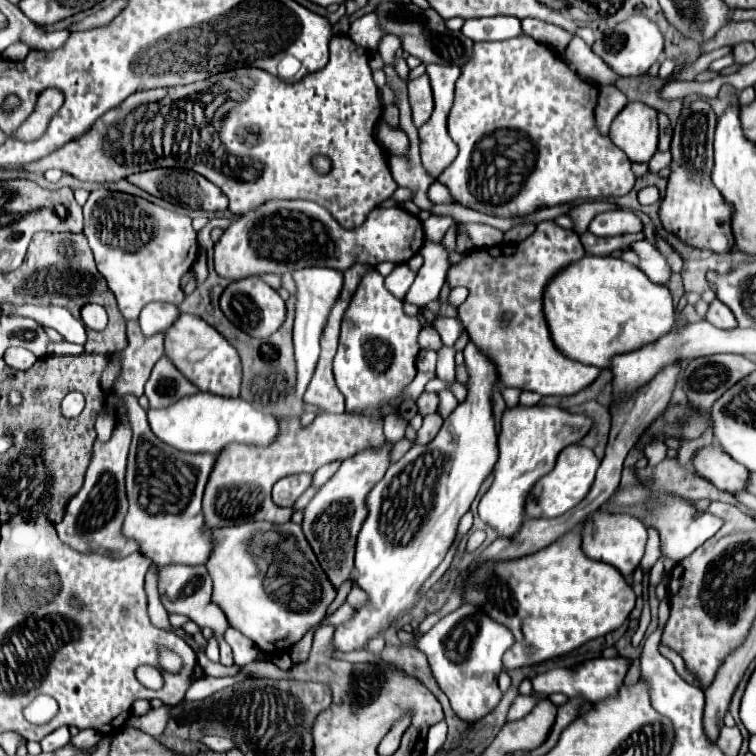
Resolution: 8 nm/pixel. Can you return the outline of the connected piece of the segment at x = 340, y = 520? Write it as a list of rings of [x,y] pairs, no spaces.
[[[387,444],[383,452],[361,452],[351,460],[343,460],[341,468],[321,486],[321,490],[303,510],[303,534],[335,588],[339,588],[351,576],[357,532],[367,516],[365,496],[389,468],[389,450],[391,444]]]

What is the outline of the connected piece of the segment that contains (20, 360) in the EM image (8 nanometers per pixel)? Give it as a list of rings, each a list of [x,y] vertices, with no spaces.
[[[10,347],[6,350],[3,359],[8,366],[15,370],[27,370],[36,362],[37,357],[26,349]]]

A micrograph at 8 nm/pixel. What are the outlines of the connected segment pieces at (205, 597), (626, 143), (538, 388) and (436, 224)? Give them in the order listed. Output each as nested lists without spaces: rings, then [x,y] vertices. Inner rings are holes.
[[[179,564],[159,566],[159,594],[161,594],[161,602],[167,608],[167,612],[183,614],[183,616],[191,618],[199,628],[213,630],[213,634],[219,642],[219,648],[221,648],[221,664],[225,664],[225,666],[233,664],[231,646],[223,640],[225,632],[229,628],[229,622],[227,622],[225,612],[211,600],[213,580],[205,566],[179,566]]]
[[[629,102],[611,124],[611,140],[631,162],[649,162],[657,152],[657,110],[643,102]]]
[[[541,222],[537,230],[519,244],[497,244],[493,248],[481,248],[473,250],[463,262],[453,264],[447,274],[447,282],[451,288],[465,286],[469,288],[467,300],[459,306],[459,320],[469,332],[471,340],[483,348],[483,352],[489,352],[489,356],[495,358],[495,366],[499,368],[499,380],[505,386],[519,388],[519,390],[531,390],[541,396],[573,396],[587,386],[591,386],[597,376],[601,374],[601,368],[587,366],[577,360],[567,358],[559,348],[555,348],[555,342],[551,338],[551,332],[547,328],[547,320],[543,314],[543,292],[547,284],[569,264],[581,260],[585,256],[583,244],[579,236],[573,230],[559,228],[555,222]],[[511,312],[513,318],[509,324],[501,322],[501,314]]]
[[[431,216],[431,218],[427,218],[423,222],[425,238],[427,240],[441,240],[451,224],[455,224],[455,220],[449,218],[449,216]]]

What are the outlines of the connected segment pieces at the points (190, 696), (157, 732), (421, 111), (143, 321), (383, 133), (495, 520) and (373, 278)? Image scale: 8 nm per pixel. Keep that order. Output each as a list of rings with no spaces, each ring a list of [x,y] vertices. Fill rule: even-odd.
[[[237,674],[237,676],[229,676],[229,678],[213,678],[213,676],[201,676],[189,690],[187,690],[187,696],[185,700],[203,700],[207,696],[211,696],[213,692],[217,692],[219,688],[225,688],[225,686],[231,686],[239,680],[243,680],[245,676],[243,674]]]
[[[163,705],[157,709],[152,708],[143,716],[131,716],[129,718],[129,726],[135,726],[141,732],[147,732],[147,734],[151,734],[151,736],[157,738],[157,736],[161,736],[161,732],[165,728],[165,722],[161,722],[161,720],[168,720],[169,708],[171,706]]]
[[[423,74],[415,80],[409,80],[407,86],[409,86],[409,104],[413,112],[413,124],[421,128],[433,112],[433,94],[429,86],[429,78],[427,74]]]
[[[151,302],[141,310],[139,326],[143,336],[153,336],[157,332],[165,332],[173,326],[173,322],[179,318],[179,308],[175,304],[165,302]]]
[[[379,122],[375,128],[375,138],[377,142],[389,152],[389,154],[405,154],[409,140],[403,130],[395,130],[387,122]]]
[[[515,406],[515,408],[507,408],[503,414],[503,420],[501,420],[499,460],[493,468],[495,480],[479,502],[479,518],[487,526],[491,526],[499,538],[513,538],[521,530],[521,524],[525,520],[525,502],[527,502],[531,488],[537,484],[537,480],[541,480],[545,474],[549,474],[555,468],[559,452],[571,444],[577,444],[581,438],[585,438],[585,434],[593,428],[593,424],[595,422],[589,416],[571,414],[571,412],[557,408],[557,406]]]
[[[377,270],[363,276],[347,308],[347,316],[343,316],[339,350],[333,360],[335,382],[345,396],[347,412],[381,420],[381,408],[395,398],[403,398],[403,390],[417,374],[415,360],[421,350],[417,342],[421,328],[417,316],[403,312],[403,300],[385,288],[385,278]]]

